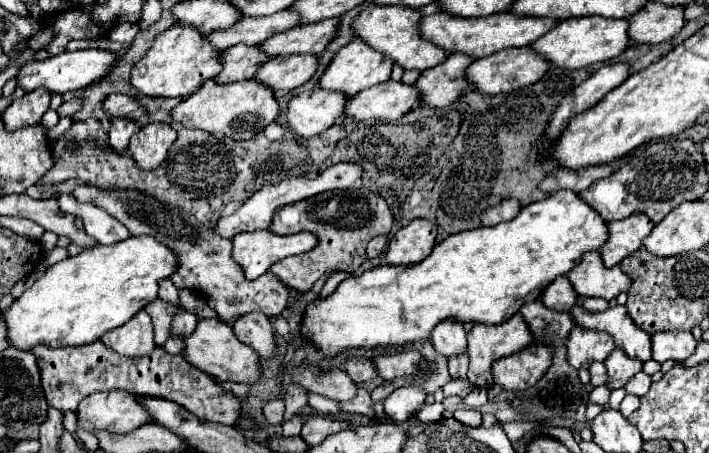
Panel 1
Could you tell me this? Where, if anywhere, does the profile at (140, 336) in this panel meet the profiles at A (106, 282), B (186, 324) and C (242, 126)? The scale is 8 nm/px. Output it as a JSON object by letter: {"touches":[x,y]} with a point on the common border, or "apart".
{"A":{"touches":[121,325]},"B":"apart","C":"apart"}

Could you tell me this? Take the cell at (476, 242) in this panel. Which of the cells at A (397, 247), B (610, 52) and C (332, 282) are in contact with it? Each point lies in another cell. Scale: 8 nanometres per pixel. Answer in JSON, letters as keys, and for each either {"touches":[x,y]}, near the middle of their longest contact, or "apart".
{"A":{"touches":[413,263]},"B":"apart","C":{"touches":[336,287]}}

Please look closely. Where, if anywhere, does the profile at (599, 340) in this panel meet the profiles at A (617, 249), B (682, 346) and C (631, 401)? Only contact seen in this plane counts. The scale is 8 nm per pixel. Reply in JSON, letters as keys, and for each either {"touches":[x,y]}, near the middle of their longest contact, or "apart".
{"A":"apart","B":"apart","C":"apart"}

